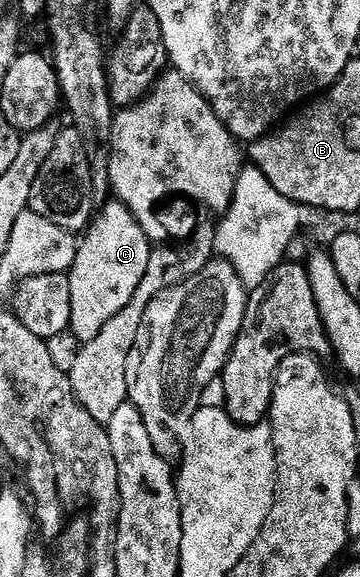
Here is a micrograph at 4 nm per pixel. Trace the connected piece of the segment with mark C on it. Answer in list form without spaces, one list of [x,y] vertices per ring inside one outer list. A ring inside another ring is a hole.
[[[109,201],[98,208],[85,234],[78,240],[69,272],[69,293],[73,297],[69,331],[79,338],[80,344],[93,341],[93,337],[105,329],[105,321],[113,321],[113,317],[129,305],[133,293],[137,293],[137,285],[141,285],[141,277],[145,277],[145,269],[149,269],[153,242],[147,236],[150,235],[148,228],[142,227],[128,204],[126,207],[115,202]]]

